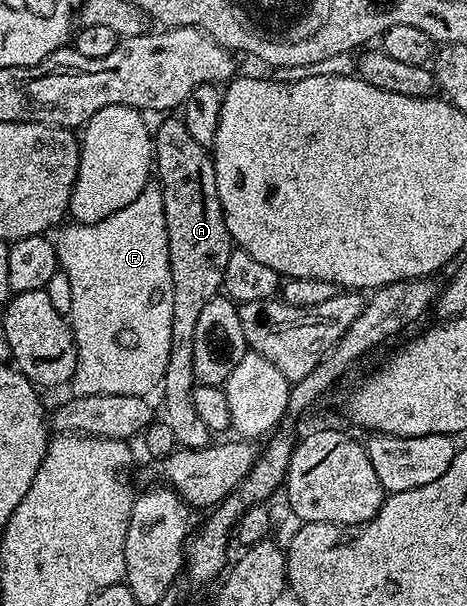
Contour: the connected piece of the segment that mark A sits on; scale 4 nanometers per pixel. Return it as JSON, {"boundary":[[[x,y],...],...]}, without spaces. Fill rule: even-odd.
{"boundary":[[[170,114],[153,133],[153,163],[156,165],[156,183],[162,189],[162,205],[166,219],[168,234],[168,258],[172,270],[172,346],[168,349],[168,366],[164,366],[164,374],[160,385],[162,392],[162,408],[160,404],[161,423],[167,424],[176,434],[178,448],[208,448],[212,443],[212,433],[204,422],[200,422],[200,414],[196,414],[196,406],[192,402],[195,386],[194,363],[192,362],[192,345],[196,339],[196,322],[204,306],[212,302],[222,292],[224,266],[228,266],[228,254],[232,250],[230,231],[224,222],[224,214],[218,197],[216,172],[211,153],[188,134],[185,119]]]}

